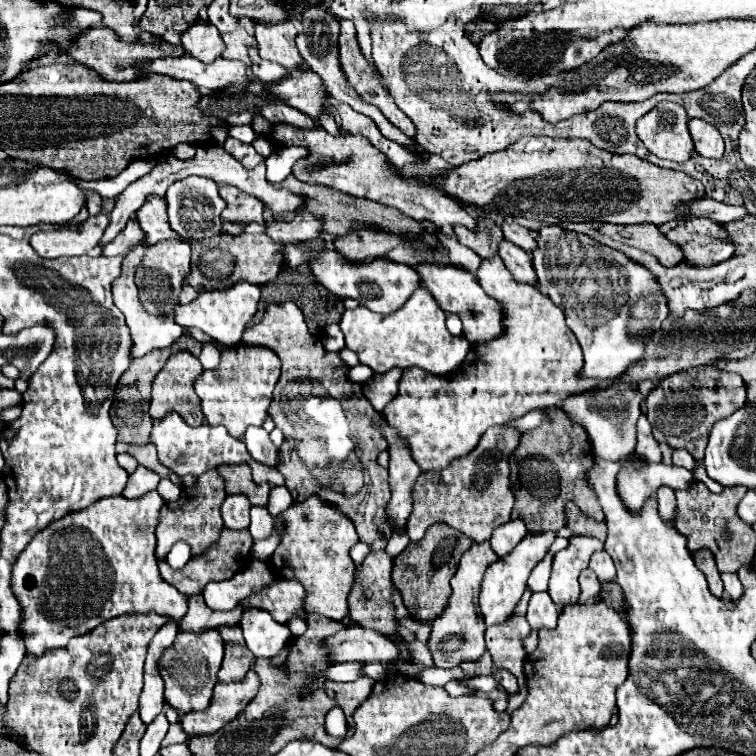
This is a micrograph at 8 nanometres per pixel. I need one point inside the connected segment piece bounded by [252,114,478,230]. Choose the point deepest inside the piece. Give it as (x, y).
(364, 173)

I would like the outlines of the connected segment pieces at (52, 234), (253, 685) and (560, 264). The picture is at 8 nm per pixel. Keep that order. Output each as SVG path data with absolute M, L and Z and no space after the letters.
M96 214L96 216L88 216L88 220L82 222L80 232L70 232L70 230L36 232L30 238L30 244L36 250L36 254L42 258L82 256L94 252L106 226L108 226L108 218L104 214Z
M250 670L242 682L218 682L214 686L212 706L202 712L186 714L180 720L182 730L188 736L210 736L218 732L226 722L234 720L246 708L246 704L256 696L258 686L260 682L254 670Z
M544 226L532 234L538 242L538 250L532 256L540 290L566 312L566 324L584 350L584 366L578 378L596 382L620 380L642 358L646 348L648 338L640 320L664 320L668 316L666 298L656 278L622 252L608 250L584 234L568 234L560 226Z

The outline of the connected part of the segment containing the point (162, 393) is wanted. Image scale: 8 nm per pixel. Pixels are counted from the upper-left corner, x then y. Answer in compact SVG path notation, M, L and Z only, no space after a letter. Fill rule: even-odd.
M178 350L166 362L166 366L156 374L152 382L152 402L150 402L150 416L164 418L168 412L178 412L190 426L200 426L204 422L204 414L200 410L200 398L196 398L194 382L204 372L200 360L190 354L188 350Z

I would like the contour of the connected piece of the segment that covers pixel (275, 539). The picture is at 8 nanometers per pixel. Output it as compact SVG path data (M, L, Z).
M274 528L274 532L272 532L270 538L266 538L266 540L256 540L254 546L252 546L252 556L258 558L258 560L266 560L266 558L270 558L272 552L276 550L278 542L280 542L280 536L278 536L280 530L282 530L282 528Z

